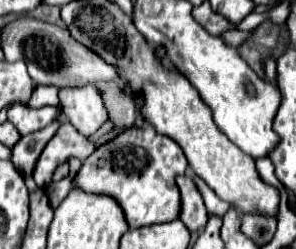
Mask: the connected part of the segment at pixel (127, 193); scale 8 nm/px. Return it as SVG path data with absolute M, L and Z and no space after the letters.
M145 123L143 127L125 129L113 141L99 145L73 177L73 187L85 193L113 197L123 209L129 229L137 229L155 223L169 223L179 217L181 199L175 185L175 175L185 173L185 169L187 159L181 147Z

